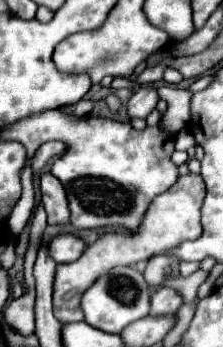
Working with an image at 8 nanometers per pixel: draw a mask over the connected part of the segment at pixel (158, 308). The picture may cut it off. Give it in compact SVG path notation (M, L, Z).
M159 288L153 296L151 296L151 316L161 316L161 314L169 314L169 312L177 312L179 306L183 304L181 294L175 288Z

